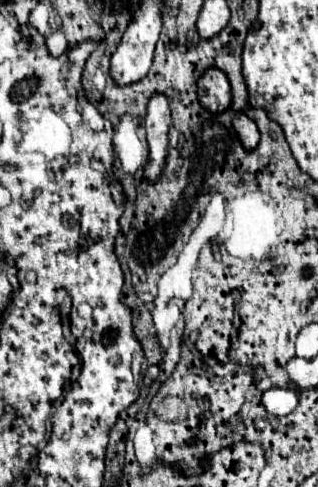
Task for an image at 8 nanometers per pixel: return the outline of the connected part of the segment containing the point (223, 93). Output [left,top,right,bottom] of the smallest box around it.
[198,68,232,114]

